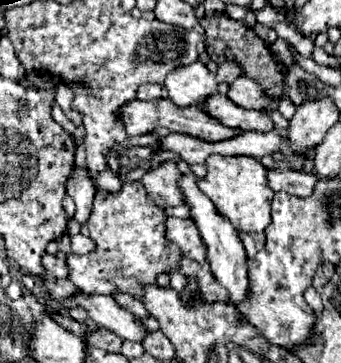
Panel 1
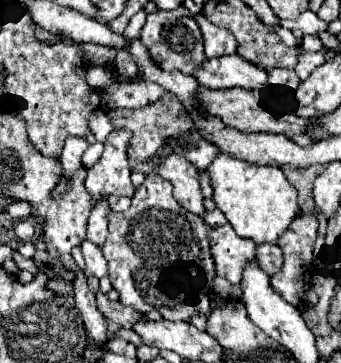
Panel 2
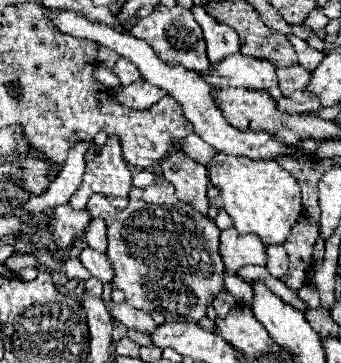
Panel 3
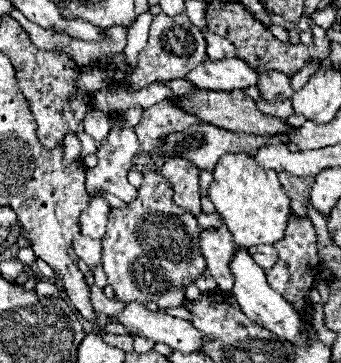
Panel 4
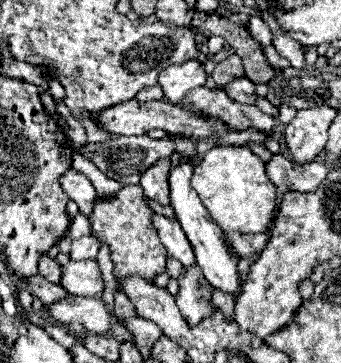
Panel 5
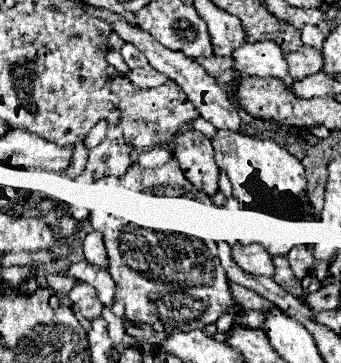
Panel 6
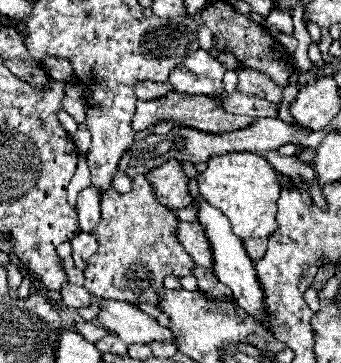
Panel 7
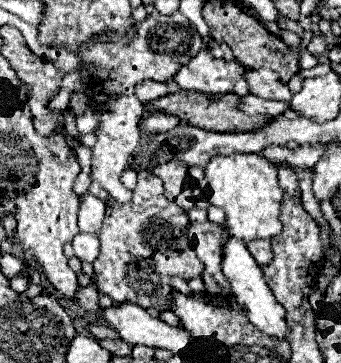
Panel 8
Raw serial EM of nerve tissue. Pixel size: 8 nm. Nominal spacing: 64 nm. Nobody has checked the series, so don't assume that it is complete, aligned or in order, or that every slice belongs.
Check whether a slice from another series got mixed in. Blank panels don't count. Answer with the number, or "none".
none

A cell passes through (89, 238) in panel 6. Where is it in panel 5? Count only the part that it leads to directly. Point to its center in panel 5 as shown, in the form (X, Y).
(82, 192)

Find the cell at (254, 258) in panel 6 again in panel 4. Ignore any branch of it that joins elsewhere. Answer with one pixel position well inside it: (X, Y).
(217, 245)

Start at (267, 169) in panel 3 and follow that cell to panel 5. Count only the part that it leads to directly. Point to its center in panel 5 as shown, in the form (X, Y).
(231, 180)

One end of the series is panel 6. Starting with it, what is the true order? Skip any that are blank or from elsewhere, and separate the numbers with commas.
6, 3, 2, 4, 8, 7, 1, 5

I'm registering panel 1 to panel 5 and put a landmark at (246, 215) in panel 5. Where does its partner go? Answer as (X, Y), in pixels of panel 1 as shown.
(247, 213)

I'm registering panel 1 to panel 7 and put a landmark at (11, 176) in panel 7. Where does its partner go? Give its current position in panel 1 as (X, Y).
(7, 176)

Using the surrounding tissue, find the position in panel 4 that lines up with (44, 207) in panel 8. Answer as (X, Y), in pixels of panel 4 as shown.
(40, 208)

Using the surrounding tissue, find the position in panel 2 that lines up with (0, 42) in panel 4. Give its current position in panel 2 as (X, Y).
(1, 45)

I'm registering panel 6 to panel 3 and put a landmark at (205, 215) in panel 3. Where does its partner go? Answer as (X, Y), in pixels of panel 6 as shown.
(208, 198)

